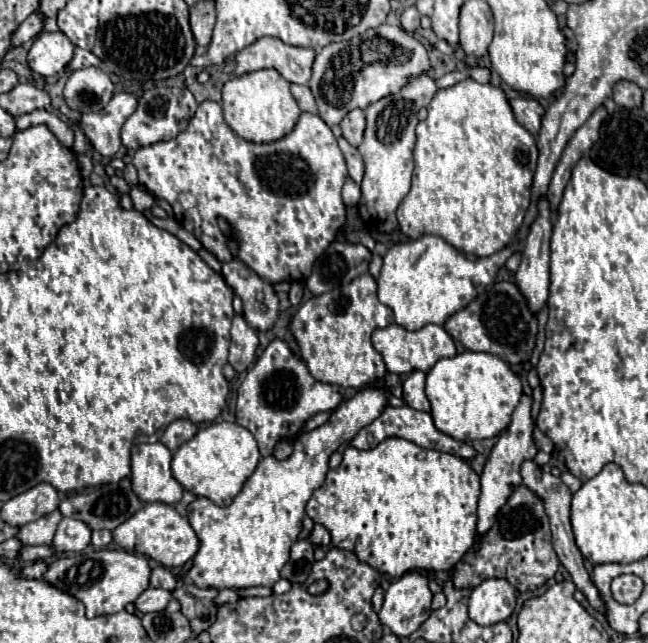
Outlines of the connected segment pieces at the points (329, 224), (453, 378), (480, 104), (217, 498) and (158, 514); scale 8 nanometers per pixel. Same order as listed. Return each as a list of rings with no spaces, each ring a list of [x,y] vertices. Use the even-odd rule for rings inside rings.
[[[207,100],[199,104],[195,116],[179,136],[139,148],[133,156],[133,166],[139,172],[139,184],[155,198],[167,200],[173,206],[177,222],[183,224],[185,230],[193,232],[205,250],[213,252],[219,262],[229,262],[233,254],[227,240],[235,240],[239,244],[239,260],[243,260],[269,284],[283,280],[305,282],[311,274],[313,262],[327,250],[339,228],[345,224],[345,204],[341,200],[341,188],[347,178],[345,158],[331,128],[315,114],[303,112],[295,130],[285,138],[271,144],[255,144],[239,138],[227,126],[223,108],[217,102]],[[217,216],[223,216],[229,222],[229,234],[217,226]]]
[[[463,352],[453,358],[439,360],[427,374],[425,394],[431,402],[431,416],[435,426],[461,442],[495,438],[509,422],[523,386],[519,376],[509,368],[505,360],[489,352]]]
[[[471,78],[437,90],[427,110],[427,118],[417,124],[413,186],[397,210],[399,228],[409,238],[437,234],[461,252],[491,256],[509,244],[529,208],[531,182],[537,166],[535,136],[515,120],[509,98],[499,86],[479,84]]]
[[[219,422],[203,426],[195,438],[179,446],[179,450],[173,454],[171,472],[175,480],[195,496],[205,496],[217,506],[229,506],[229,502],[233,502],[233,498],[241,492],[245,480],[257,468],[259,460],[261,454],[249,430],[237,422]]]
[[[163,502],[145,504],[137,514],[127,518],[121,526],[113,530],[113,540],[129,552],[137,552],[161,562],[165,568],[181,568],[199,550],[199,538],[189,526],[189,520],[183,518],[173,506]]]

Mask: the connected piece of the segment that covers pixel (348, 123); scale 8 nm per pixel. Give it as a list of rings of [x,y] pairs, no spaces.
[[[351,110],[343,120],[341,120],[341,132],[343,138],[351,146],[359,146],[363,140],[363,130],[365,130],[365,114],[361,110]]]

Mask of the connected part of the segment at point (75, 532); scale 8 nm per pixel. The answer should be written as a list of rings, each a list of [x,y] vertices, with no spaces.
[[[63,518],[57,526],[53,548],[57,554],[61,552],[81,552],[91,542],[91,526],[85,526],[85,522],[77,518]]]

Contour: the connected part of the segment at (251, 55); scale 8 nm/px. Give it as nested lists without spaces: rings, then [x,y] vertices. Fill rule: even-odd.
[[[259,38],[253,46],[237,52],[235,74],[247,74],[263,68],[277,70],[291,84],[307,84],[311,78],[315,52],[309,48],[285,46],[279,38]]]

